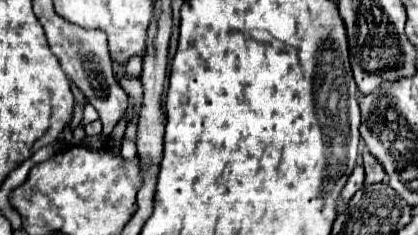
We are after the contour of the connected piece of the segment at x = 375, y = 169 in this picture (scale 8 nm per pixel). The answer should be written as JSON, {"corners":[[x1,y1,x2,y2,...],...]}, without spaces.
{"corners":[[368,150,362,152,362,166,364,166,364,172,366,172,366,178,364,178,364,184,366,184,366,186,384,180,386,172,384,172,382,164,380,164]]}

